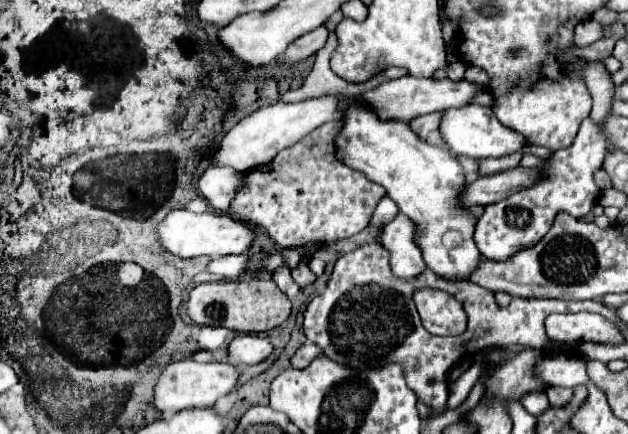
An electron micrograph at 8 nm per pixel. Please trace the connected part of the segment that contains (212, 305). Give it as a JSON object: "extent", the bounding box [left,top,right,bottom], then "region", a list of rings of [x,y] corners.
{"extent":[188,278,290,332],"region":[[[240,278],[198,284],[188,298],[188,316],[198,324],[226,326],[240,332],[266,332],[290,316],[290,300],[270,278]]]}

